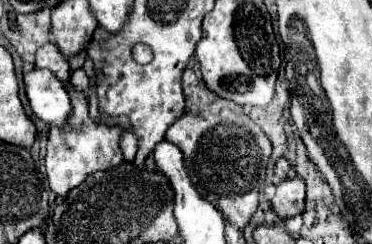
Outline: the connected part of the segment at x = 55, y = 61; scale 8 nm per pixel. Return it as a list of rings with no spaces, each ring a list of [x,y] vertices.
[[[47,42],[45,46],[41,46],[37,50],[37,54],[35,54],[35,66],[51,70],[53,76],[57,76],[61,82],[69,82],[69,76],[71,76],[69,62],[65,60],[65,56],[61,56],[61,52],[57,52],[53,42]]]

